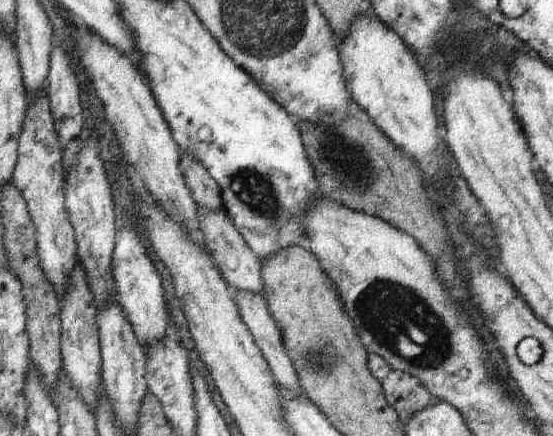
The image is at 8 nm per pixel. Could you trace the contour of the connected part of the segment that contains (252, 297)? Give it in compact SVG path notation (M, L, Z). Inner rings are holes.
M238 291L237 309L240 318L244 321L244 324L249 328L250 334L253 336L254 342L257 343L258 348L262 351L263 357L266 359L273 377L278 385L286 387L288 390L294 391L297 395L304 395L304 389L300 386L296 371L294 370L292 361L287 355L285 349L281 330L276 324L275 318L270 314L266 299L260 294L256 294L250 291Z

